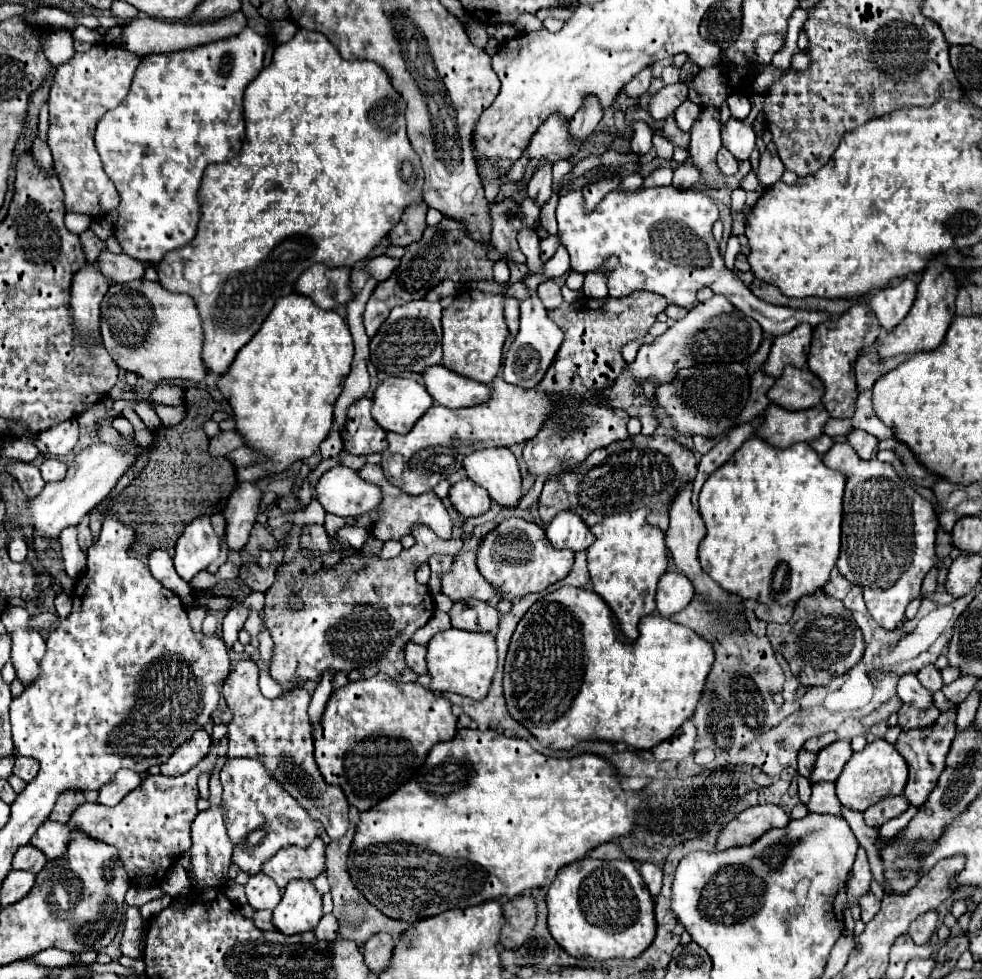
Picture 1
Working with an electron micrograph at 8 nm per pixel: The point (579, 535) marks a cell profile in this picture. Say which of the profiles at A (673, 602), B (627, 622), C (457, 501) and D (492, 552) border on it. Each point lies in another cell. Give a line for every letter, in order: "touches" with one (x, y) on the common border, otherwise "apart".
A: apart
B: touches (594, 538)
C: apart
D: touches (555, 547)

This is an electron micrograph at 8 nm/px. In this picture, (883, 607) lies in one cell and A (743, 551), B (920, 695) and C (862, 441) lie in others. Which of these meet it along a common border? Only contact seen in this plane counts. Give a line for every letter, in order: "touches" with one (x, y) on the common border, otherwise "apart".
A: touches (842, 502)
B: apart
C: touches (857, 453)

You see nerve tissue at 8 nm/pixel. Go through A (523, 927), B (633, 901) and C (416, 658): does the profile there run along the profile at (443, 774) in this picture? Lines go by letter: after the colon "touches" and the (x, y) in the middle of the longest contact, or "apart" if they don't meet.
A: touches (515, 896)
B: touches (562, 867)
C: apart

